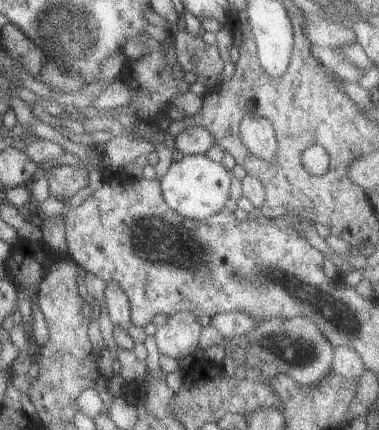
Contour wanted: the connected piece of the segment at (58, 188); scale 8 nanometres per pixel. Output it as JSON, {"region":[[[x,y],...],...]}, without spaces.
{"region":[[[56,165],[46,170],[48,196],[59,201],[69,201],[82,188],[87,187],[87,174],[83,166]]]}

